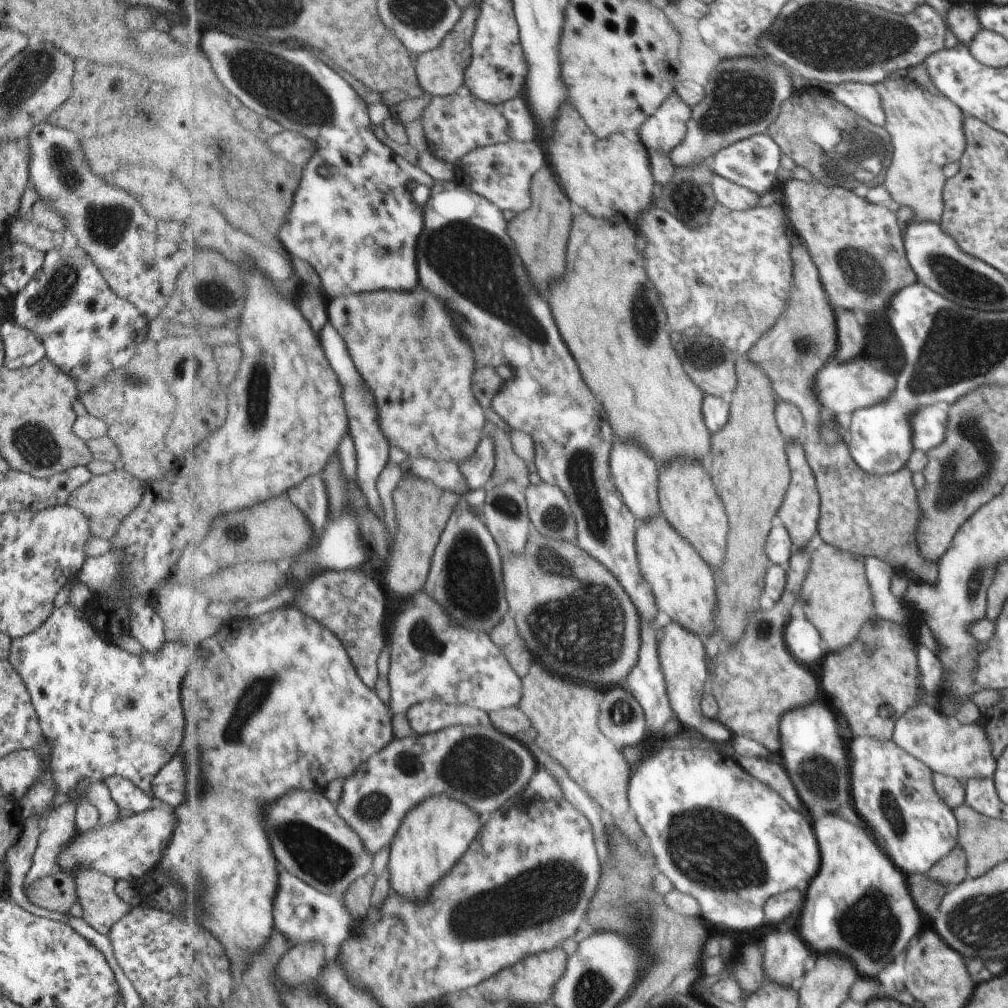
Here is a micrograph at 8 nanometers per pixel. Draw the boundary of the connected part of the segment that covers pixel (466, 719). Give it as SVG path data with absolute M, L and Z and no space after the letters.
M439 699L415 703L406 712L409 724L417 735L437 732L455 725L490 727L490 713L469 705L449 705Z

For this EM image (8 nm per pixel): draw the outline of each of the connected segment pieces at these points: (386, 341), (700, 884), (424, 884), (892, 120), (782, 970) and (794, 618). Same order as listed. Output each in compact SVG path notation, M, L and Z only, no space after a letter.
M421 284L413 292L365 291L337 298L330 296L329 300L328 320L347 342L356 367L365 376L371 390L377 394L377 404L381 410L380 425L390 440L390 446L399 447L411 457L453 459L459 464L475 454L488 429L485 409L472 388L474 372L481 366L481 362L474 356L470 344L461 340L455 324L451 322L451 314L445 310L445 302L425 290L421 292Z
M697 746L697 748L665 748L661 752L657 752L631 780L631 788L629 788L629 798L631 798L631 806L637 812L638 822L641 824L641 829L645 832L652 854L657 860L658 868L663 875L666 875L675 888L682 893L693 895L699 902L702 908L703 918L709 922L710 926L717 928L731 928L731 930L743 930L743 932L751 932L755 928L759 928L766 918L764 908L766 902L777 894L790 891L795 886L799 886L803 880L813 880L822 867L822 850L819 850L818 838L815 838L814 827L811 828L811 818L809 815L800 813L798 810L793 810L779 794L779 790L775 792L775 788L771 784L760 781L758 777L747 772L739 762L735 755L729 751L720 749L715 752L715 748L709 746Z
M448 794L430 796L416 804L403 817L398 833L391 844L387 862L392 890L410 899L430 895L430 890L466 854L478 838L483 826L482 816L466 802Z
M895 74L895 76L883 78L873 88L882 98L883 108L887 108L885 122L882 127L890 135L893 147L893 155L890 165L885 173L884 189L888 192L891 201L899 205L909 206L913 212L911 223L939 222L942 213L942 186L946 178L941 173L941 168L948 162L955 162L962 155L965 141L962 133L962 112L956 104L941 94L932 95L920 89L911 79Z
M775 930L767 936L764 969L767 981L798 988L805 972L805 960L813 953L798 930Z
M798 608L793 612L787 625L786 643L795 658L807 666L819 664L823 660L823 652L826 652L819 630Z

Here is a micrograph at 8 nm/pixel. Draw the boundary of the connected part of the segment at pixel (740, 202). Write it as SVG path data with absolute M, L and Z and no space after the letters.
M714 172L712 180L714 193L719 203L727 208L742 211L758 206L760 194L730 181Z

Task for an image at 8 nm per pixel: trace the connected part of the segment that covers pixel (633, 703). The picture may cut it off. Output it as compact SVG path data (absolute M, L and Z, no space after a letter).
M624 685L607 690L600 707L601 730L617 746L639 744L647 738L646 710Z

